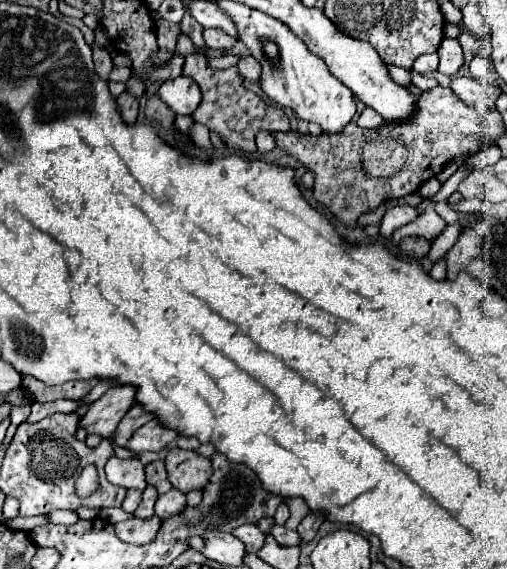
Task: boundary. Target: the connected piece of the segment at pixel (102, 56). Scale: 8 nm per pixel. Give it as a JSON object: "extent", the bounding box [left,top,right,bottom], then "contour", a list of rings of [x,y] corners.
{"extent":[92,45,112,79],"contour":[[[92,45],[92,59],[94,59],[96,73],[98,73],[102,79],[108,79],[108,73],[112,71],[112,59],[110,59],[108,51],[102,49],[102,47],[98,47],[98,45]]]}

